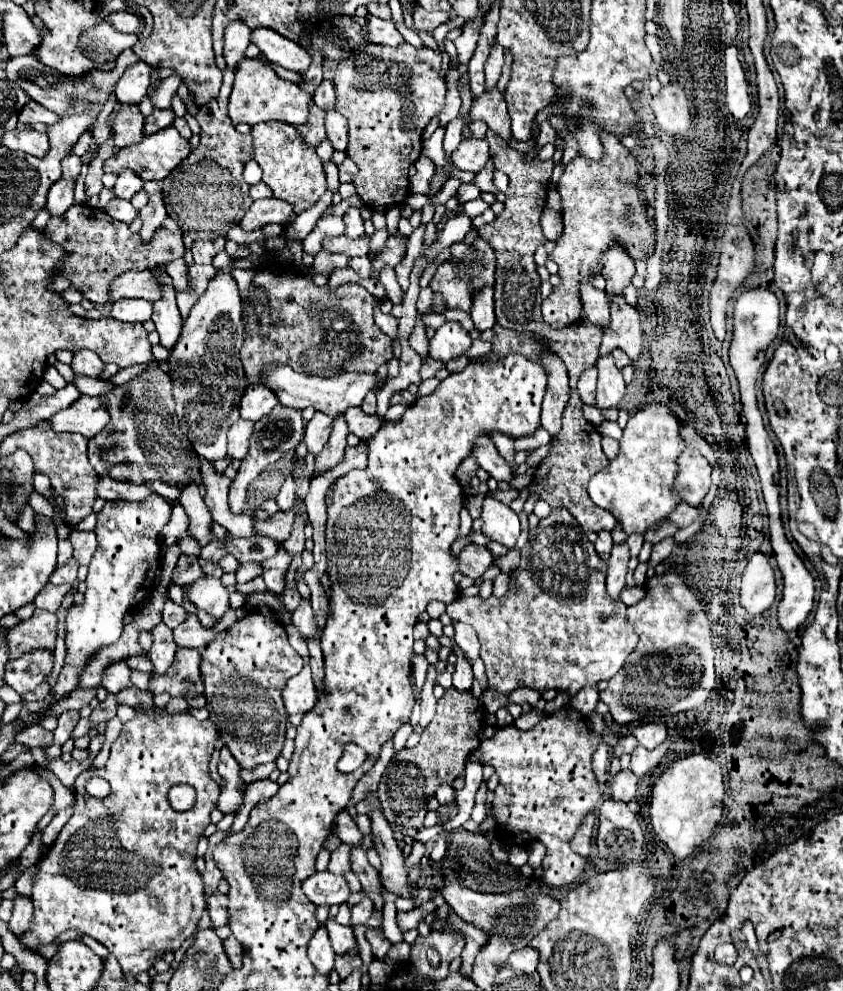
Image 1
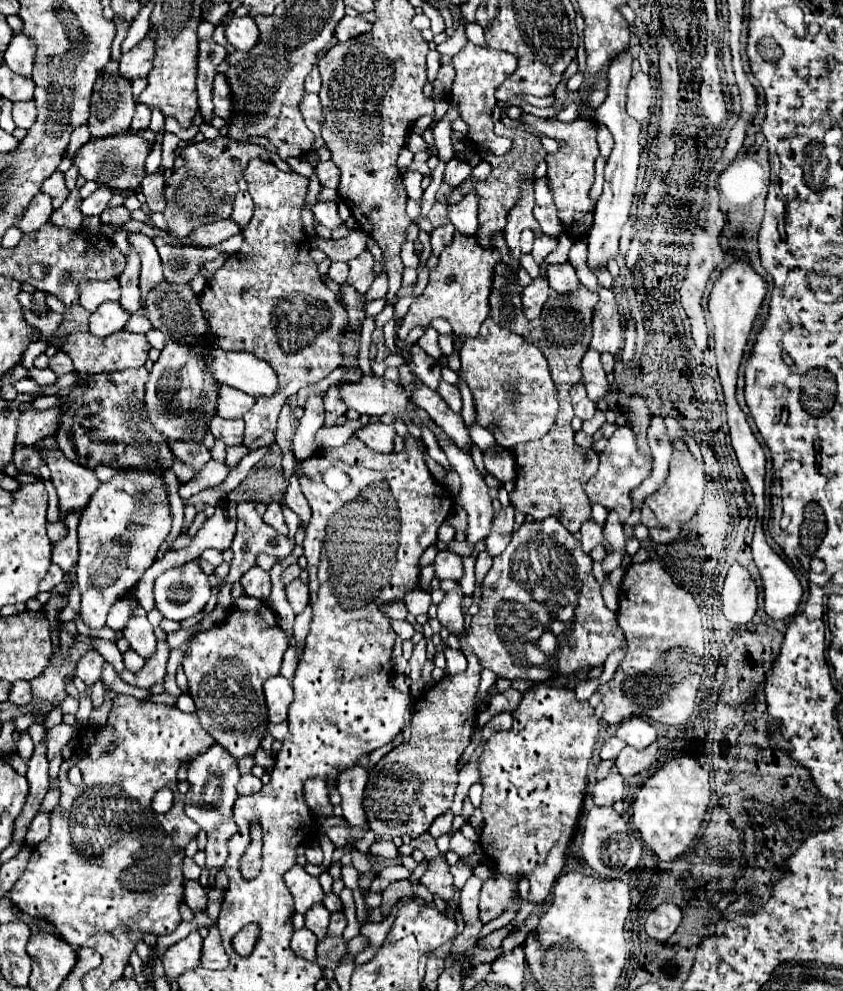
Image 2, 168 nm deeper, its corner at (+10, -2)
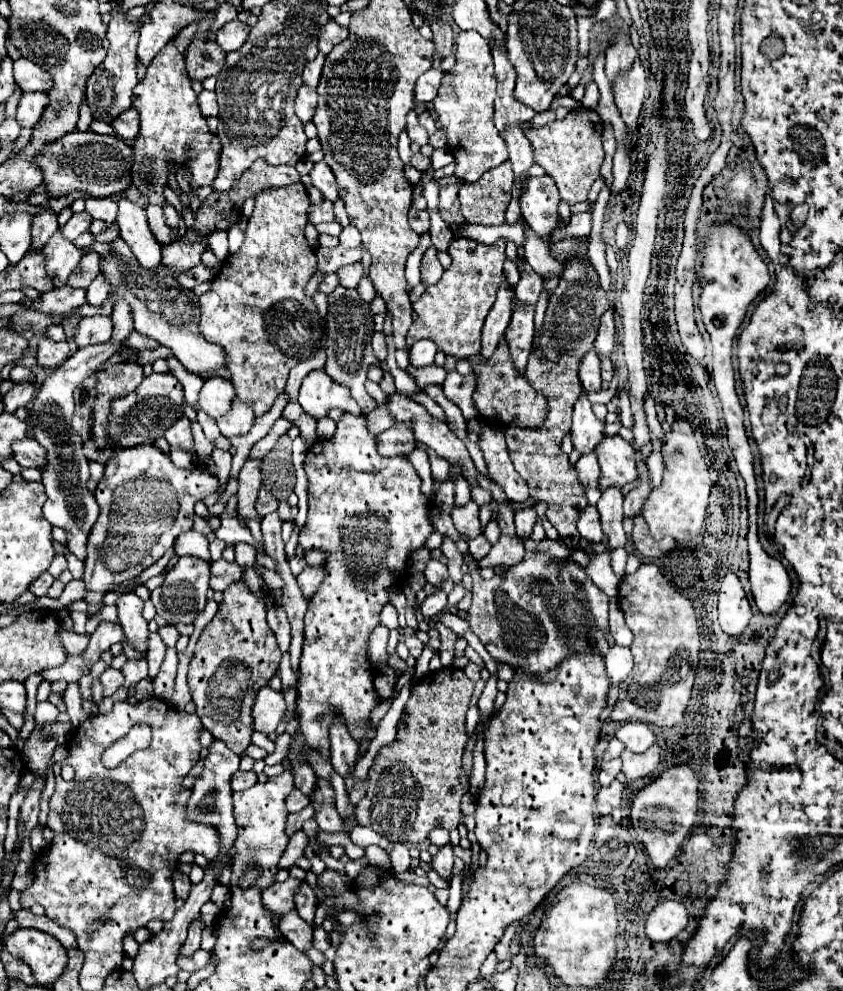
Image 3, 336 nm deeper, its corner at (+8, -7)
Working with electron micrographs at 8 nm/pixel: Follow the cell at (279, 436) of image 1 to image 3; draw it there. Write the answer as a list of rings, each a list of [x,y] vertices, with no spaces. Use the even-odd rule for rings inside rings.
[[[302,182],[256,194],[256,206],[252,218],[248,220],[244,244],[236,254],[222,262],[218,270],[220,274],[212,280],[210,290],[198,298],[202,312],[198,322],[200,334],[212,344],[220,344],[228,354],[228,372],[232,374],[236,396],[254,410],[254,416],[262,416],[272,408],[274,400],[284,392],[290,368],[308,358],[322,338],[322,320],[312,298],[304,294],[304,286],[316,266],[314,250],[308,246],[304,236],[308,206],[310,200]]]

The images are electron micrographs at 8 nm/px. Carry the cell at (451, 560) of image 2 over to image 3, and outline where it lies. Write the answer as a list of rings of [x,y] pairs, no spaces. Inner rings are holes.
[[[428,560],[426,570],[424,570],[424,578],[426,578],[428,584],[438,588],[438,584],[448,578],[448,570],[446,570],[446,566],[440,560]]]

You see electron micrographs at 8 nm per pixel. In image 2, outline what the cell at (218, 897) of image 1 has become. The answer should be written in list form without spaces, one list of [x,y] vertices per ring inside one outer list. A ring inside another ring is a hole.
[[[186,881],[186,887],[184,887],[184,901],[186,905],[194,911],[194,913],[202,913],[206,911],[206,905],[208,905],[208,897],[202,889],[202,885],[198,881]]]

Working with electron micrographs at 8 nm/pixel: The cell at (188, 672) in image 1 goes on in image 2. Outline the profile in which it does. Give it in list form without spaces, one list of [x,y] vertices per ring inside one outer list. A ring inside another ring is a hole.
[[[158,641],[158,649],[156,655],[150,657],[146,661],[146,665],[138,671],[138,673],[130,673],[130,671],[122,671],[120,677],[136,687],[146,687],[150,689],[156,683],[164,683],[166,679],[166,663],[168,663],[168,655],[170,655],[170,647],[166,641]]]

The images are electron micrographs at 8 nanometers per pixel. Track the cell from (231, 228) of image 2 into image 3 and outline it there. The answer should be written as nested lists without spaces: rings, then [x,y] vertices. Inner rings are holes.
[[[174,240],[162,246],[160,266],[170,270],[172,274],[180,274],[184,270],[194,268],[200,262],[202,252],[204,252],[204,244],[186,244],[184,240]]]

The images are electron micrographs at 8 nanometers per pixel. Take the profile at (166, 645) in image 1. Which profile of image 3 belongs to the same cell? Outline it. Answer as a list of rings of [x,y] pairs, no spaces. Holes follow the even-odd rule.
[[[128,590],[116,600],[116,608],[118,608],[118,618],[120,618],[120,624],[124,628],[128,642],[132,646],[136,646],[136,650],[146,652],[146,648],[148,648],[148,624],[142,618],[144,602],[134,594],[134,590]]]

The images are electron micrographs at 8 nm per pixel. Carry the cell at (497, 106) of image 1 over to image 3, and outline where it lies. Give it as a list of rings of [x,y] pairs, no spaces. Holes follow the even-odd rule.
[[[474,30],[460,32],[454,44],[456,64],[444,74],[432,108],[438,114],[440,128],[446,130],[446,144],[456,158],[454,176],[476,182],[486,170],[492,170],[508,160],[508,150],[494,126],[494,98],[496,98],[496,74],[488,42]]]

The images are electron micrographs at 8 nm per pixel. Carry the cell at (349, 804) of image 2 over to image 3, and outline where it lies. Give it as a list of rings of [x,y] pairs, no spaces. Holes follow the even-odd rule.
[[[336,718],[330,730],[330,750],[332,750],[332,766],[340,776],[354,772],[354,762],[358,754],[358,742],[350,738],[348,726],[344,726],[344,718]]]

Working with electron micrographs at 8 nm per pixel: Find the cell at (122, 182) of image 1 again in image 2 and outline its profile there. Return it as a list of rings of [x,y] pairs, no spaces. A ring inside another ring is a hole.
[[[100,185],[90,197],[86,197],[84,201],[82,201],[82,213],[86,215],[86,217],[90,217],[90,215],[100,215],[104,209],[106,209],[106,205],[108,205],[108,201],[114,197],[114,189],[106,189],[106,185]]]

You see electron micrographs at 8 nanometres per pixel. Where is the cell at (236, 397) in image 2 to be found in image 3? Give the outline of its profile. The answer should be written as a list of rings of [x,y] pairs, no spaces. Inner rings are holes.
[[[208,378],[200,390],[198,406],[212,418],[220,418],[230,410],[232,398],[236,396],[232,382],[224,378]]]

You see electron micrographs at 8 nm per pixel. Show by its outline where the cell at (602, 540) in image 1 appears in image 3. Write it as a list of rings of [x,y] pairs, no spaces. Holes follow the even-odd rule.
[[[586,506],[580,512],[580,518],[576,520],[576,526],[578,526],[578,532],[582,534],[582,538],[586,538],[594,544],[602,542],[604,536],[602,536],[602,530],[600,530],[600,516],[598,516],[596,506]]]

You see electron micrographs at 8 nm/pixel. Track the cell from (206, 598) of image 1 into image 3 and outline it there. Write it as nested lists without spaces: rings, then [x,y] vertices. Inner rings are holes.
[[[180,556],[172,570],[164,576],[164,584],[150,594],[150,600],[154,602],[158,616],[162,616],[168,624],[178,622],[190,624],[196,618],[196,614],[202,612],[206,606],[208,580],[210,580],[210,562],[204,562],[202,558],[196,556]]]

